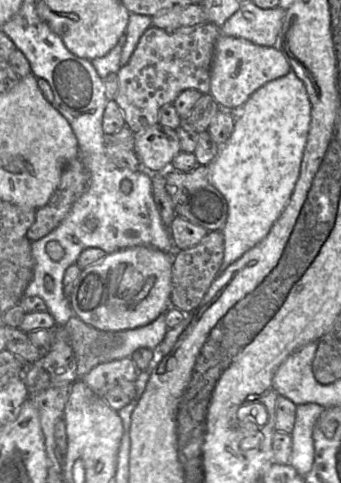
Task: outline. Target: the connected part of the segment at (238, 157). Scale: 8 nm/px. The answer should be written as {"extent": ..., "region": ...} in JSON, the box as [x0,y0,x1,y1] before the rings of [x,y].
{"extent":[208,69,311,274],"region":[[[292,69],[286,75],[257,89],[236,112],[230,138],[220,147],[215,159],[208,164],[209,181],[223,195],[228,205],[227,220],[221,230],[224,257],[219,274],[258,244],[286,207],[299,177],[310,121],[311,104],[306,88]]]}

